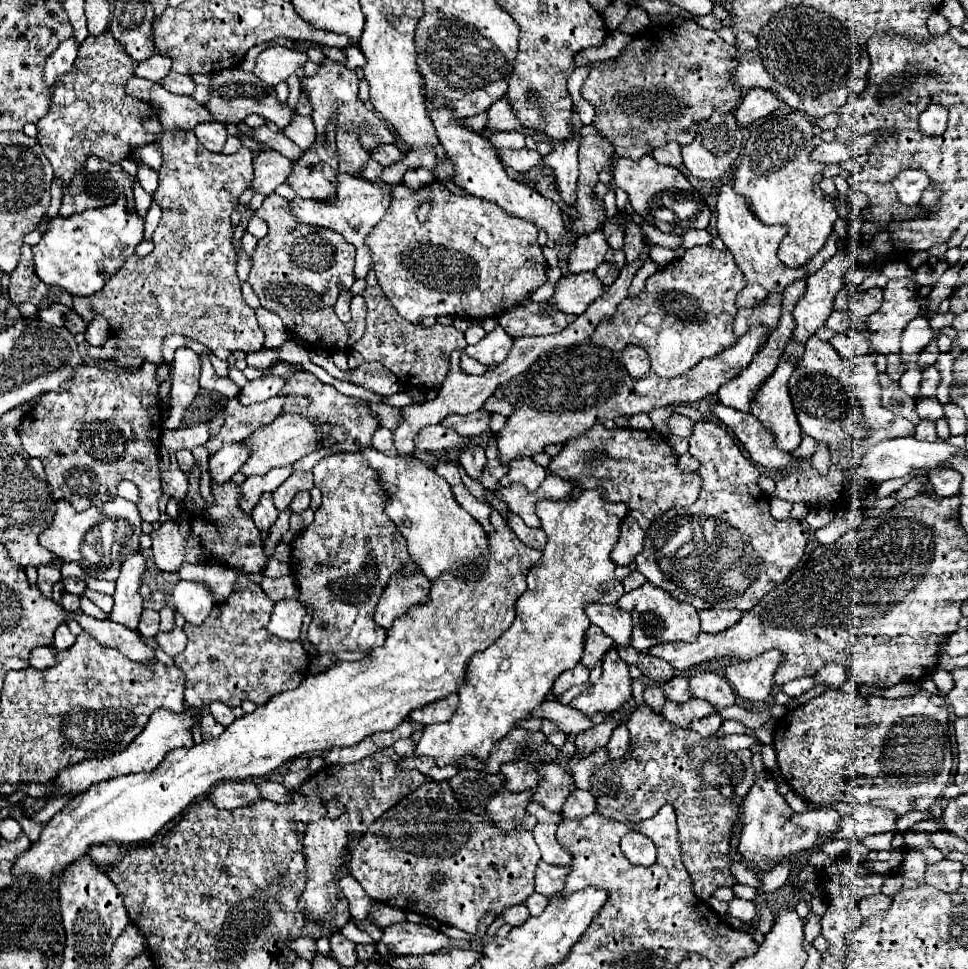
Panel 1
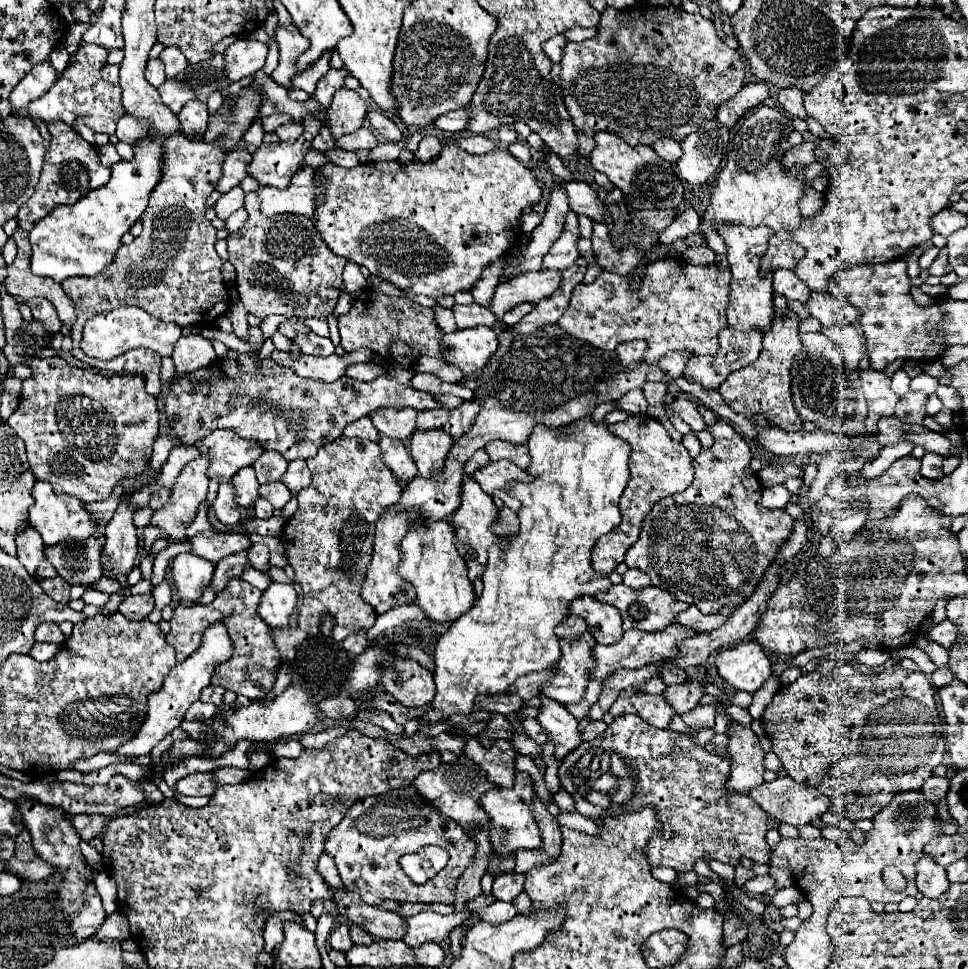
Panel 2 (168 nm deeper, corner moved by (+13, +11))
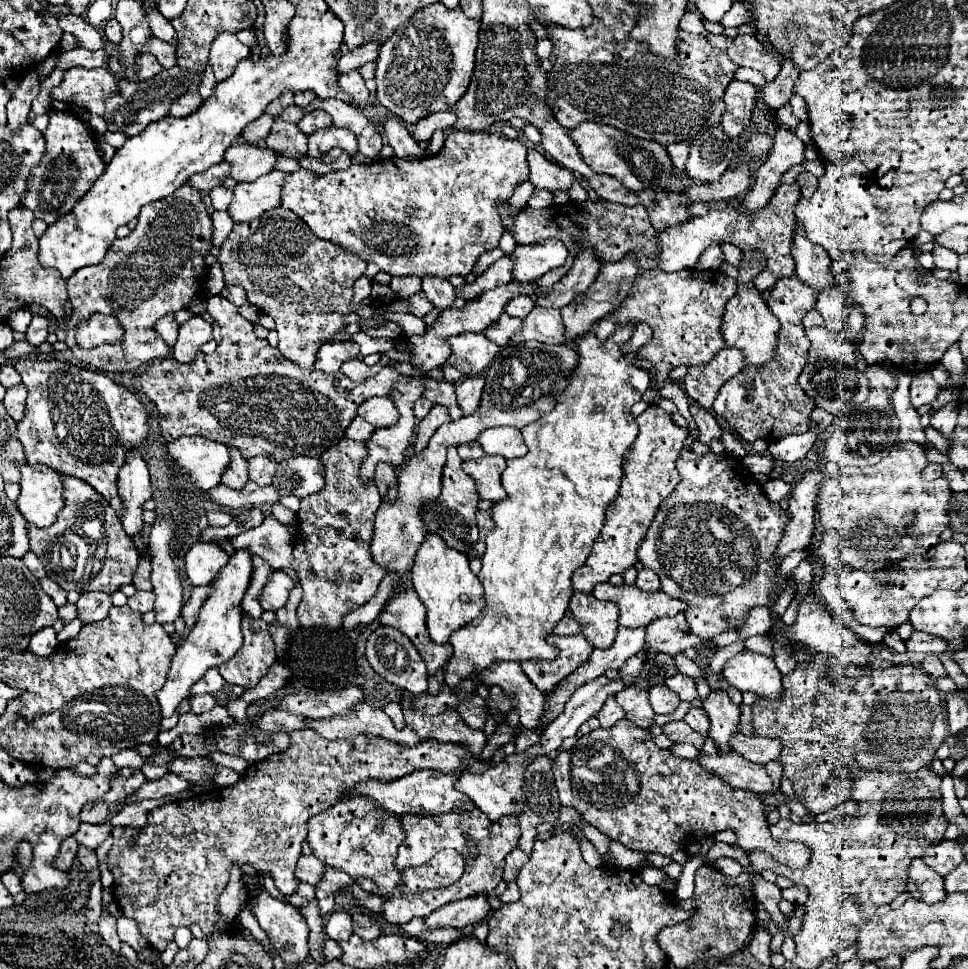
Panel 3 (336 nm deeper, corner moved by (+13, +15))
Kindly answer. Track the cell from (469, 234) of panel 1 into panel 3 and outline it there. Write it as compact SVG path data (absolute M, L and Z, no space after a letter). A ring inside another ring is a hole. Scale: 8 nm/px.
M452 129L440 153L418 161L378 159L372 165L350 165L346 171L334 171L324 177L316 177L308 169L286 173L280 205L304 219L316 237L352 251L366 263L376 263L388 275L416 273L418 277L436 275L448 279L450 275L466 277L482 253L498 247L504 227L496 199L510 199L520 181L528 181L526 147L522 141L510 141L496 131ZM368 211L376 211L376 217L370 219Z

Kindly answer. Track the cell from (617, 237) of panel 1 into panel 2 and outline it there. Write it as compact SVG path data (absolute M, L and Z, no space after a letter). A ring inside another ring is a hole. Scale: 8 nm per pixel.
M594 223L594 235L592 235L592 251L596 255L596 263L604 267L606 271L628 275L632 269L636 269L648 251L640 251L628 247L625 250L616 250L612 247L612 241L608 237L608 227Z

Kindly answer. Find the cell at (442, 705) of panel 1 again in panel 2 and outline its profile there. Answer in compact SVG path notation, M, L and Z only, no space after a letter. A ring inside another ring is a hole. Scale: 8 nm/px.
M402 659L382 675L382 687L406 707L426 707L436 693L432 673L418 661Z

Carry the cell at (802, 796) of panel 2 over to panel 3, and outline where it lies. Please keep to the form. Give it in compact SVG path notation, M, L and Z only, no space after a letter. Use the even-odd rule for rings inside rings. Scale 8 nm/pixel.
M704 751L698 753L696 761L704 771L718 775L722 781L730 783L736 789L748 789L758 795L766 795L772 789L770 777L766 775L762 765L750 763L740 753L714 753L706 755Z

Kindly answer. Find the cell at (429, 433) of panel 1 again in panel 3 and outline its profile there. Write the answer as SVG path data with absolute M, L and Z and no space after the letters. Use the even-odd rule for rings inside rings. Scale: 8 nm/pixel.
M370 397L364 401L358 409L358 415L368 421L370 425L378 427L390 427L398 421L398 413L394 403L388 397Z

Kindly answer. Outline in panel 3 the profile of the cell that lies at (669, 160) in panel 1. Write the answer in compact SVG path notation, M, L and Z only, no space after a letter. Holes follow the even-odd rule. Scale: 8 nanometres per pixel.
M680 141L680 143L672 143L666 147L666 151L670 153L672 157L672 163L676 169L686 169L686 159L688 159L688 153L690 153L690 145Z

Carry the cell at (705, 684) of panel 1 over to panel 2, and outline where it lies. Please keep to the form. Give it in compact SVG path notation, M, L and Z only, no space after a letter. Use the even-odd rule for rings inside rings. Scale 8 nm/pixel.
M688 679L678 685L668 685L664 691L664 697L676 709L676 713L684 713L684 711L694 709L700 703L700 699L706 695L704 685L706 681Z

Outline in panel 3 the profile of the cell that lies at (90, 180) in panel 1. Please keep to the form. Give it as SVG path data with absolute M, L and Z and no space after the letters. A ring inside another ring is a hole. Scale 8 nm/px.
M52 111L50 113L50 123L48 129L44 131L44 139L46 139L46 153L40 159L40 165L36 165L36 169L32 169L32 177L28 179L28 189L24 191L24 199L22 205L26 205L28 209L34 211L34 215L42 221L46 221L48 225L52 225L56 219L64 217L66 213L72 211L74 203L84 197L84 193L94 185L94 181L104 173L106 165L96 149L96 135L90 129L90 125L86 121L82 121L80 117L76 117L74 113L68 111Z

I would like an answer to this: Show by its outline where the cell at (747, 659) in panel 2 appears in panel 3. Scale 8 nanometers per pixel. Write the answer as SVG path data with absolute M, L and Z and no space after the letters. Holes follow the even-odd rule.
M746 649L728 659L722 673L726 681L740 691L752 691L758 697L766 697L770 701L782 699L782 673L766 655Z

